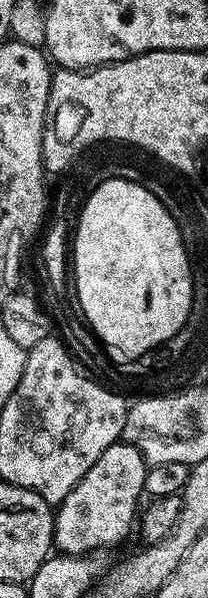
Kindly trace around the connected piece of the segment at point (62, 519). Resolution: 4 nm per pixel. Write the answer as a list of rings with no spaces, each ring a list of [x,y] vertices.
[[[121,441],[110,445],[110,449],[86,469],[86,477],[66,493],[66,501],[55,508],[52,524],[55,550],[66,555],[90,555],[103,552],[103,547],[118,546],[131,529],[133,532],[137,522],[148,468],[149,464],[133,443]]]

